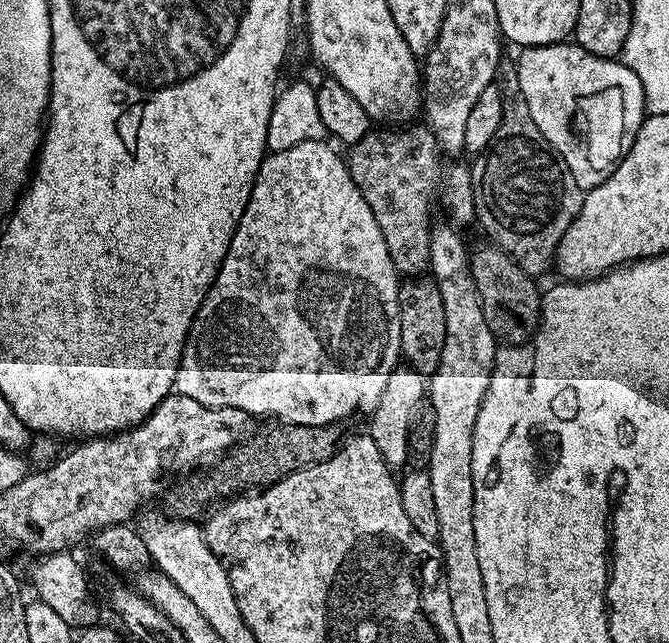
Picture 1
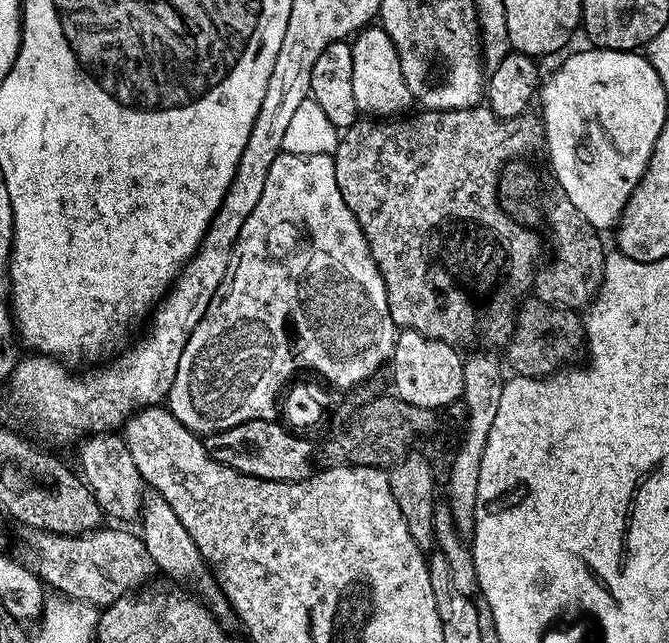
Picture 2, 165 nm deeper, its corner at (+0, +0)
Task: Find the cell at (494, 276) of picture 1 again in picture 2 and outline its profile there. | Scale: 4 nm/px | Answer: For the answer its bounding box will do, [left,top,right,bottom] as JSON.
[506,298,584,377]

